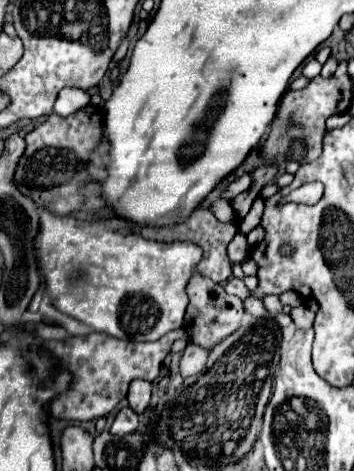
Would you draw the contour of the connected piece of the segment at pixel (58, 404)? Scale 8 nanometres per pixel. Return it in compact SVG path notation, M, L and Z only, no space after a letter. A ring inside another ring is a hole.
M184 329L166 333L154 343L134 343L124 341L100 331L88 335L76 335L66 341L46 341L44 345L58 357L62 365L68 365L74 373L68 393L58 395L52 401L52 417L66 421L92 421L108 415L128 393L128 385L134 379L154 381L160 375L160 365L166 359L174 341L190 341ZM74 399L74 401L72 401Z

